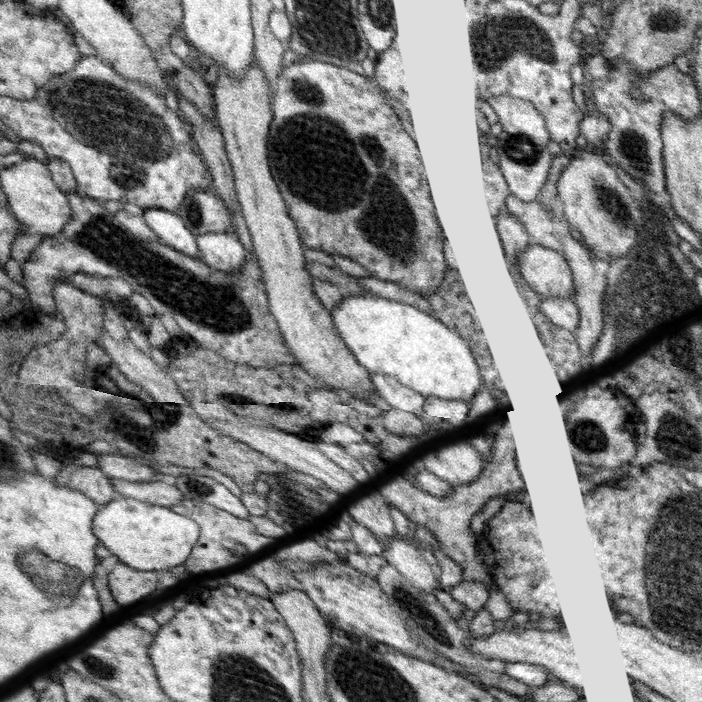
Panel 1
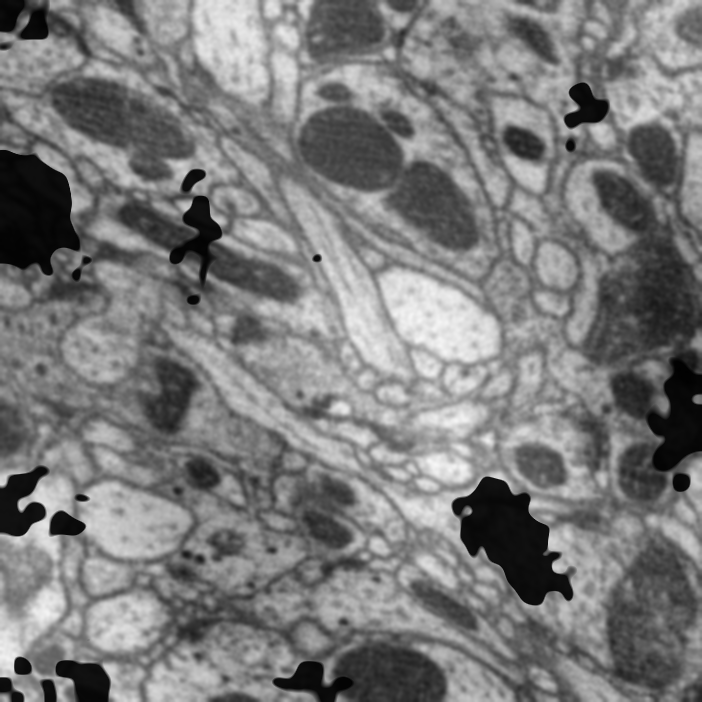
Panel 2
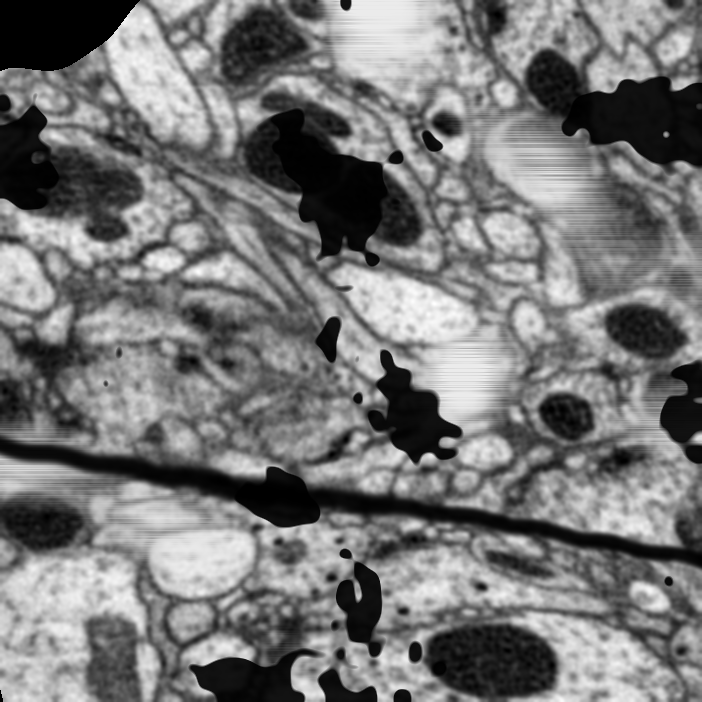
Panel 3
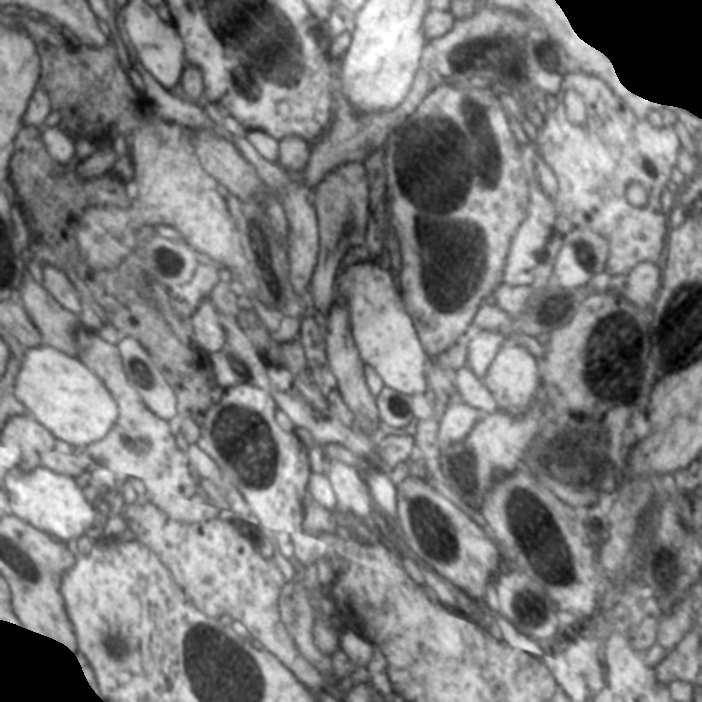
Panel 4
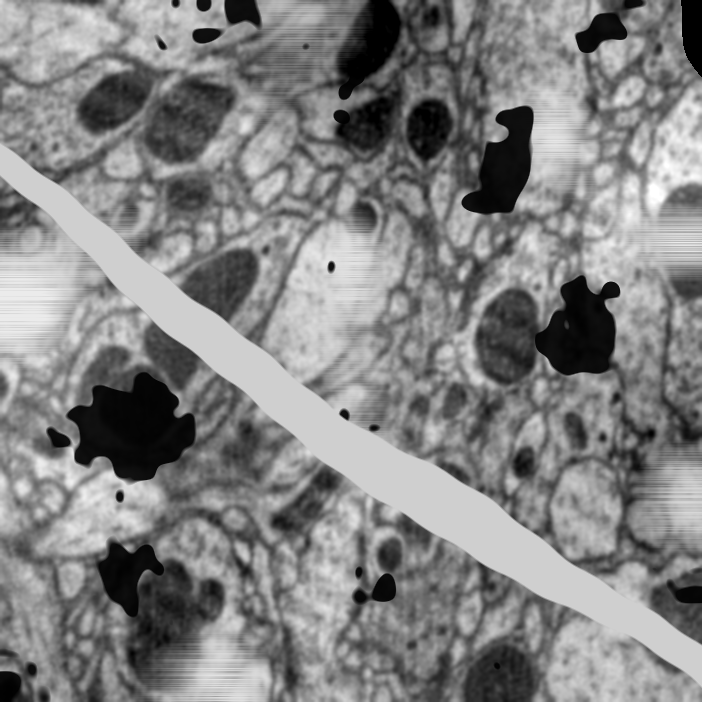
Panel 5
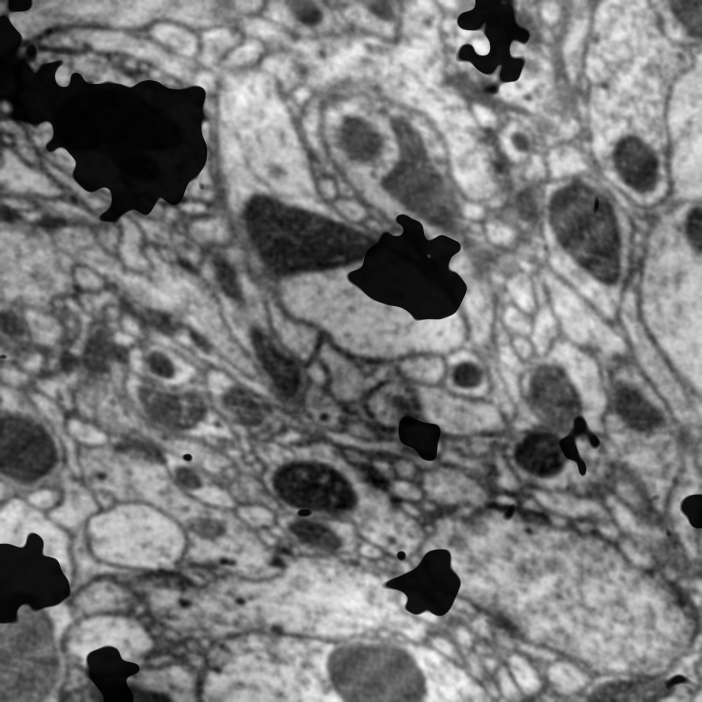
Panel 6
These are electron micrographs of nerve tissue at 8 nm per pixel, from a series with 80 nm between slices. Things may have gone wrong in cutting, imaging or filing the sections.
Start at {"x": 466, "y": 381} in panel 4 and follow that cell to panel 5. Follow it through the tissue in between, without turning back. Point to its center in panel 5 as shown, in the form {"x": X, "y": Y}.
{"x": 303, "y": 169}

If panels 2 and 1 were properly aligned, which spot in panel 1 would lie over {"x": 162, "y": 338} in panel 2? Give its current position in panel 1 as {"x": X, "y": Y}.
{"x": 112, "y": 368}

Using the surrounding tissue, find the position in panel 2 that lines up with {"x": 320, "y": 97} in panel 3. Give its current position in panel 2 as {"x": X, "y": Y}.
{"x": 382, "y": 90}

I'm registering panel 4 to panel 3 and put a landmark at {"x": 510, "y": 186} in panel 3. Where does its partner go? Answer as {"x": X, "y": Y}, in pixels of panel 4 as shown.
{"x": 561, "y": 345}

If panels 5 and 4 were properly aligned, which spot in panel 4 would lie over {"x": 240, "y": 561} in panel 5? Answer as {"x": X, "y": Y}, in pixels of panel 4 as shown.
{"x": 253, "y": 132}

